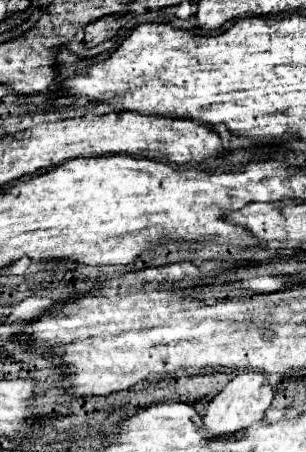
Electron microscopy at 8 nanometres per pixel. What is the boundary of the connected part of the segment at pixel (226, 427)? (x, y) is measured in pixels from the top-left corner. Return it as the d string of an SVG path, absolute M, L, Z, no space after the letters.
M252 371L236 373L230 379L230 383L210 401L208 409L204 411L204 421L210 435L230 435L238 429L246 429L258 423L264 417L264 411L270 407L278 389L280 385L270 385L260 373L252 373Z

